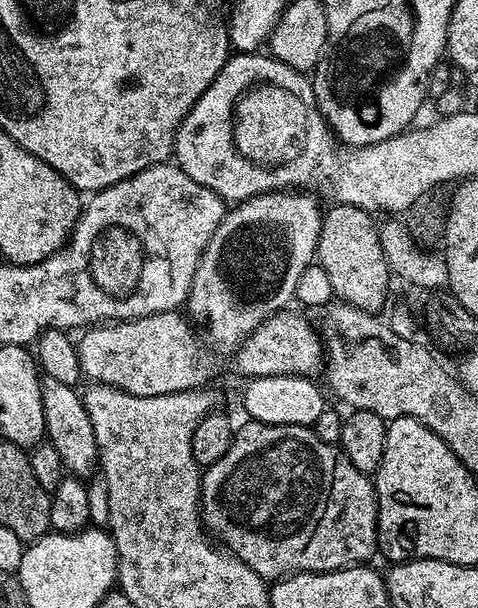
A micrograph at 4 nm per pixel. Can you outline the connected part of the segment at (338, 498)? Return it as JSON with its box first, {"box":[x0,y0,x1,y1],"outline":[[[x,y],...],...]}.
{"box":[200,420,377,579],"outline":[[[245,420],[245,425],[235,430],[230,447],[218,463],[207,466],[200,479],[200,515],[204,528],[227,552],[265,579],[279,579],[293,573],[329,573],[335,569],[347,569],[350,565],[371,562],[372,552],[377,552],[376,543],[376,490],[369,474],[358,471],[344,454],[339,444],[327,445],[318,439],[315,428],[306,425],[271,425],[261,421]]]}

